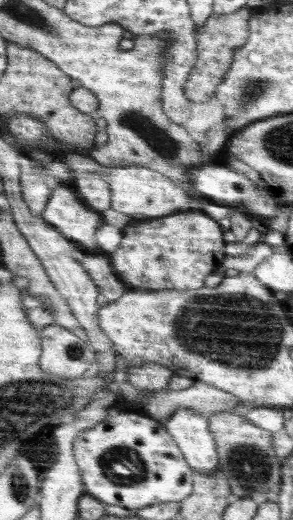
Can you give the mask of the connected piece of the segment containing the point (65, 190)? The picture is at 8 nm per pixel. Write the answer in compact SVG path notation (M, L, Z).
M71 183L55 184L41 217L80 249L95 249L95 232L103 217L83 204Z

